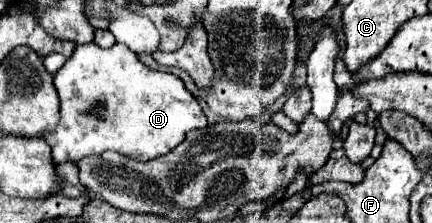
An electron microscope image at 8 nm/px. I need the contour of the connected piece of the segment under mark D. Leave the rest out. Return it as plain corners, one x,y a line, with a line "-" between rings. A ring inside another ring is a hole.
96,44
76,46
74,54
56,72
54,86
60,96
60,122
54,130
38,134
38,138
52,146
52,158
56,164
76,164
86,156
100,156
106,150
114,150
138,162
148,162
174,150
188,132
206,126
206,116
198,100
184,88
184,82
170,72
150,70
124,44
114,44
108,50

